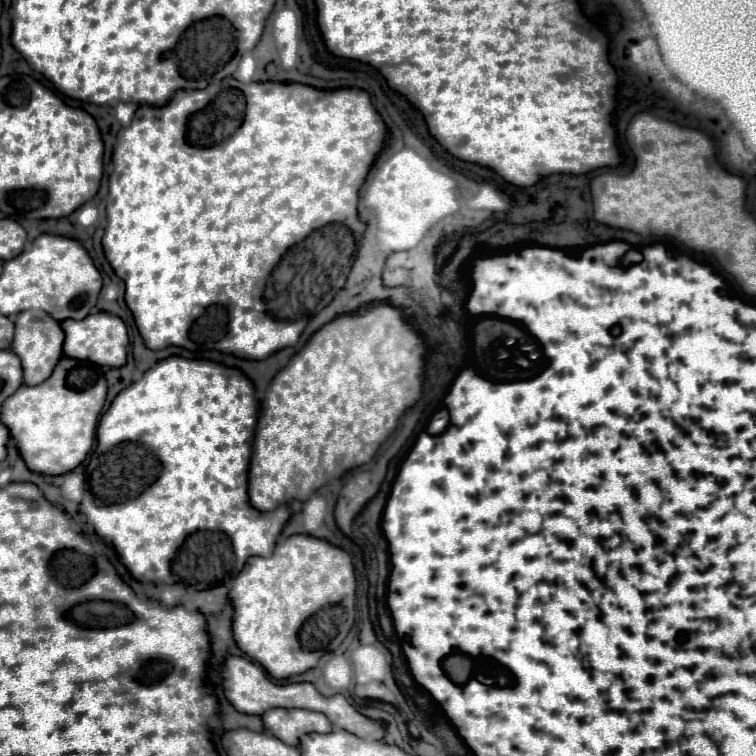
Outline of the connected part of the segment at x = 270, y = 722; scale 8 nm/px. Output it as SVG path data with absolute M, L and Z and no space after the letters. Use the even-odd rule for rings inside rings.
M272 709L262 715L266 729L280 741L300 747L300 737L306 733L330 733L332 723L324 713L308 709Z

